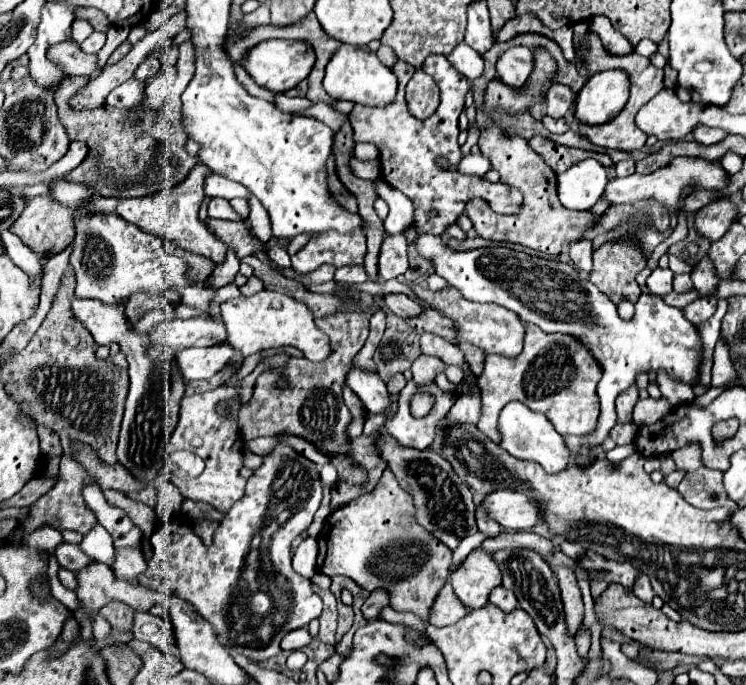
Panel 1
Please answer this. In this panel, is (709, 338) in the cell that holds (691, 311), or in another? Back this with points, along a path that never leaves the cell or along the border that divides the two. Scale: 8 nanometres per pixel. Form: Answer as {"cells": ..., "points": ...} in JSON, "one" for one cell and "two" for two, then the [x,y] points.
{"cells":"two","points":[[695,325],[703,324],[704,321],[707,321],[708,319],[710,319],[710,317],[713,317],[713,314],[716,312],[717,298]]}

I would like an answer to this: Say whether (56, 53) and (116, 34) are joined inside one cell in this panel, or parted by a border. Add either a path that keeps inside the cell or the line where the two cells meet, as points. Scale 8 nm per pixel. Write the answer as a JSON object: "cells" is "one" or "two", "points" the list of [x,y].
{"cells":"two","points":[[98,54],[98,61],[100,67]]}

